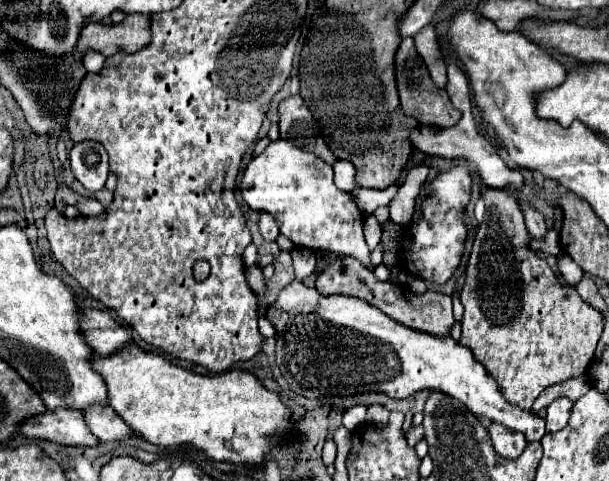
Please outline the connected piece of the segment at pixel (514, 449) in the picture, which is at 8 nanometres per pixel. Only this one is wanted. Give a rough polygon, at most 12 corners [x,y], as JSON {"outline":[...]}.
{"outline":[[496,423],[490,431],[496,453],[518,459],[528,445],[524,435],[504,431]]}

